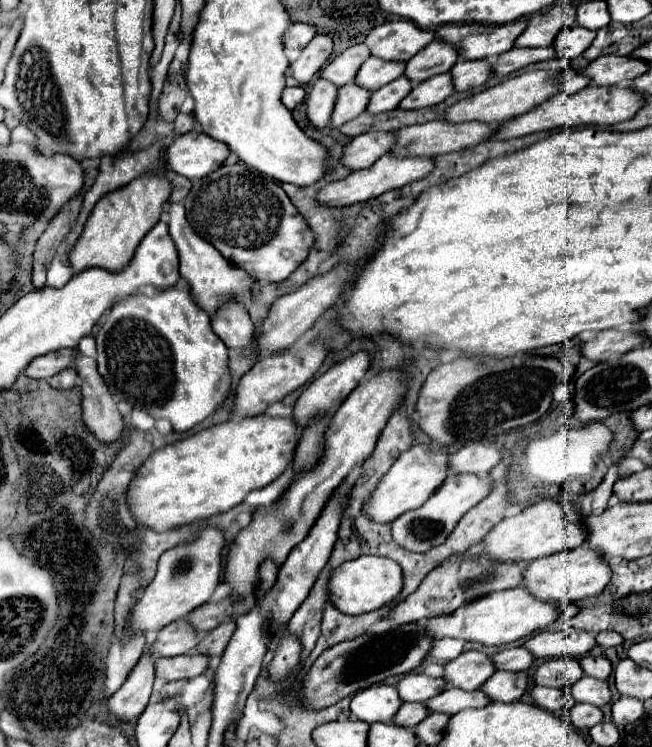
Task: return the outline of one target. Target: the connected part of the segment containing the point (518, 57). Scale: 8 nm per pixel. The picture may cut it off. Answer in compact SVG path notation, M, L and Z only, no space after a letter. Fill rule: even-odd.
M514 46L512 50L496 56L492 60L492 68L494 68L494 74L506 76L506 74L512 74L512 72L528 66L528 64L552 60L552 58L556 58L554 46L548 46L548 48L518 48L518 46Z

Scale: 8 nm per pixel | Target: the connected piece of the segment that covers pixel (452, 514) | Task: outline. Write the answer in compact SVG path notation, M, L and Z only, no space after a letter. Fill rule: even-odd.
M452 474L444 480L444 484L424 502L420 508L412 512L404 512L400 518L392 522L392 536L394 540L412 552L426 552L438 544L442 544L448 534L454 530L458 520L480 500L484 500L492 492L492 480L488 474L474 476L474 474Z

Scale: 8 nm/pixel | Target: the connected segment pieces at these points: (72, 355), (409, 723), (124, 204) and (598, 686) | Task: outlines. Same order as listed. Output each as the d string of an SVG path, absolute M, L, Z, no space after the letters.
M50 352L48 356L40 356L40 360L32 360L32 364L28 364L28 368L24 370L24 374L28 378L34 380L48 380L54 374L58 374L64 368L72 368L74 360L76 360L78 352Z
M406 702L396 712L396 716L394 716L392 722L400 724L404 728L416 728L428 714L430 714L430 710L426 708L426 704L422 704L422 702Z
M144 174L132 180L130 184L102 196L100 202L94 206L90 218L86 220L82 236L78 238L76 246L70 252L72 268L76 272L82 272L92 266L100 266L112 272L122 270L130 262L138 242L160 220L162 204L168 202L170 194L172 194L172 184L166 176Z
M582 676L576 682L576 686L572 686L570 694L576 702L586 702L586 704L592 704L598 708L602 708L604 704L608 704L612 700L610 684L604 680L596 680L592 676Z

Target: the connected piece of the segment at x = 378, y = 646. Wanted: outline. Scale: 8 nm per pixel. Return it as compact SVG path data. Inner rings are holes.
M422 622L404 624L384 634L362 634L358 638L344 640L324 650L310 668L304 680L304 702L312 708L326 708L344 696L356 694L358 690L386 680L388 676L408 674L426 660L434 642L436 640L426 632L426 626Z

